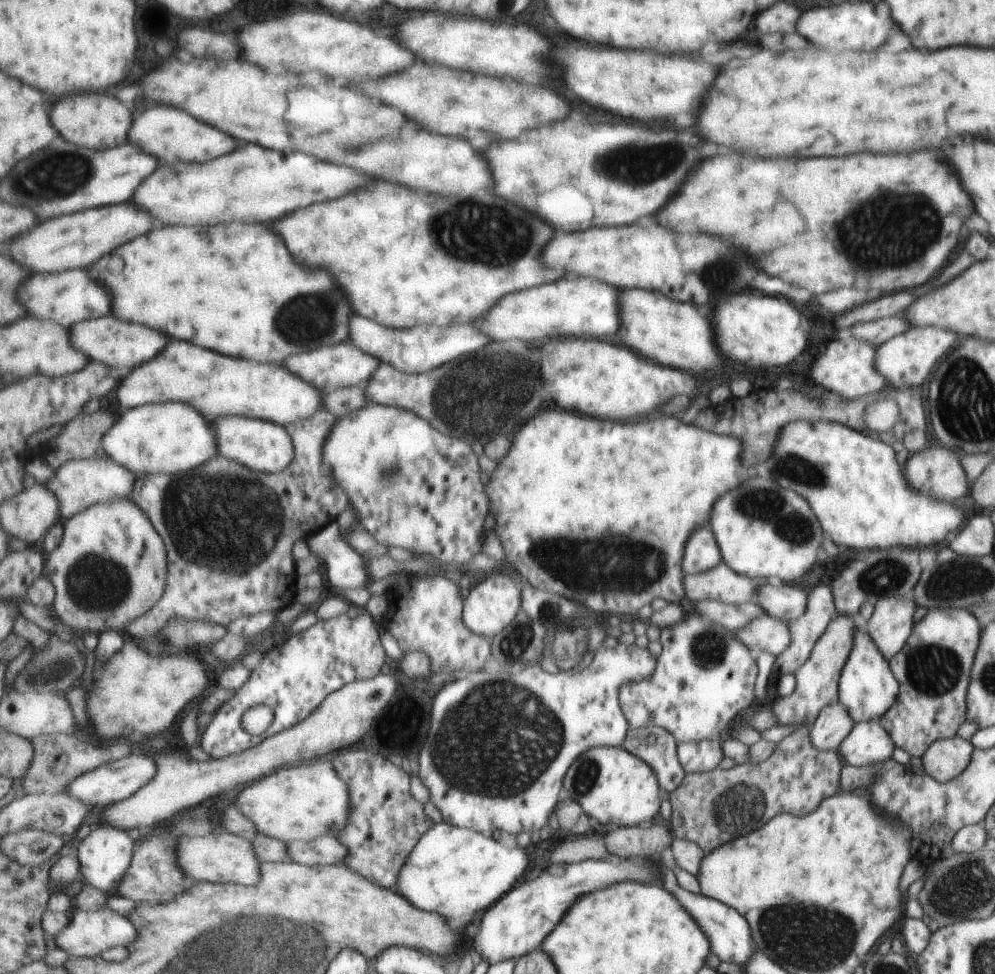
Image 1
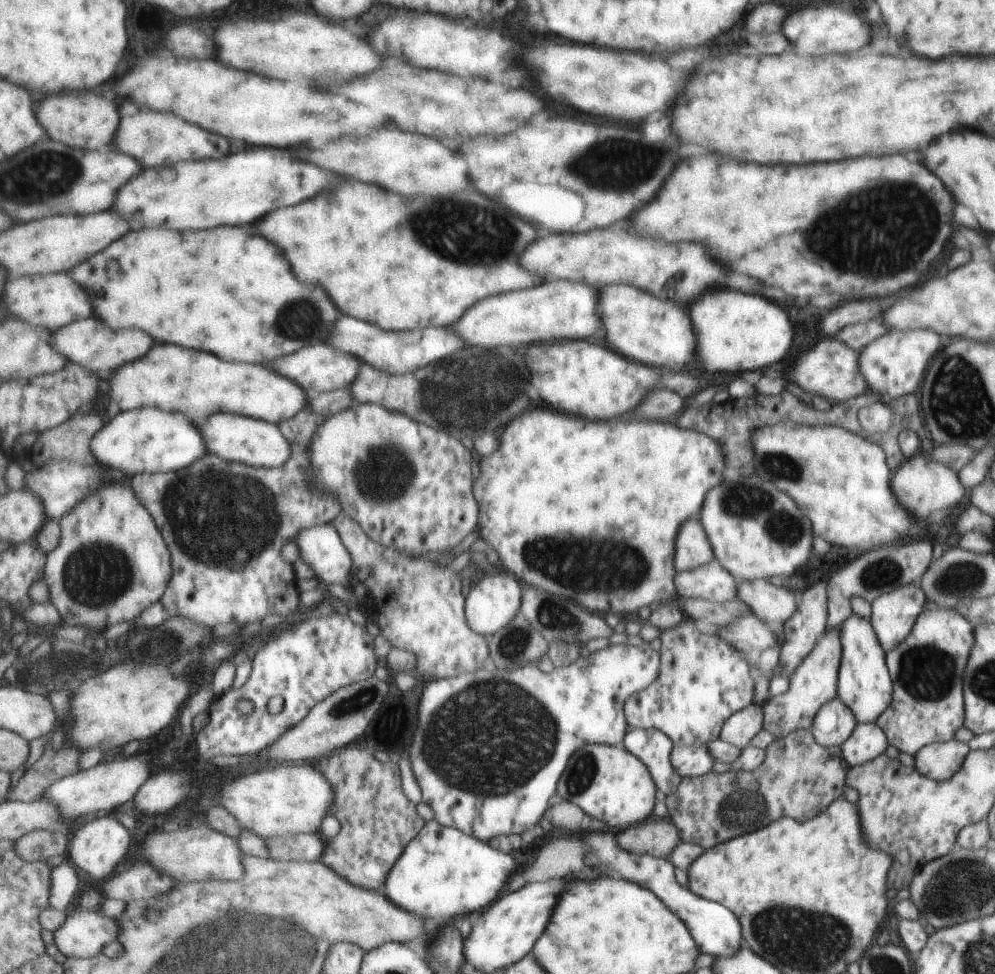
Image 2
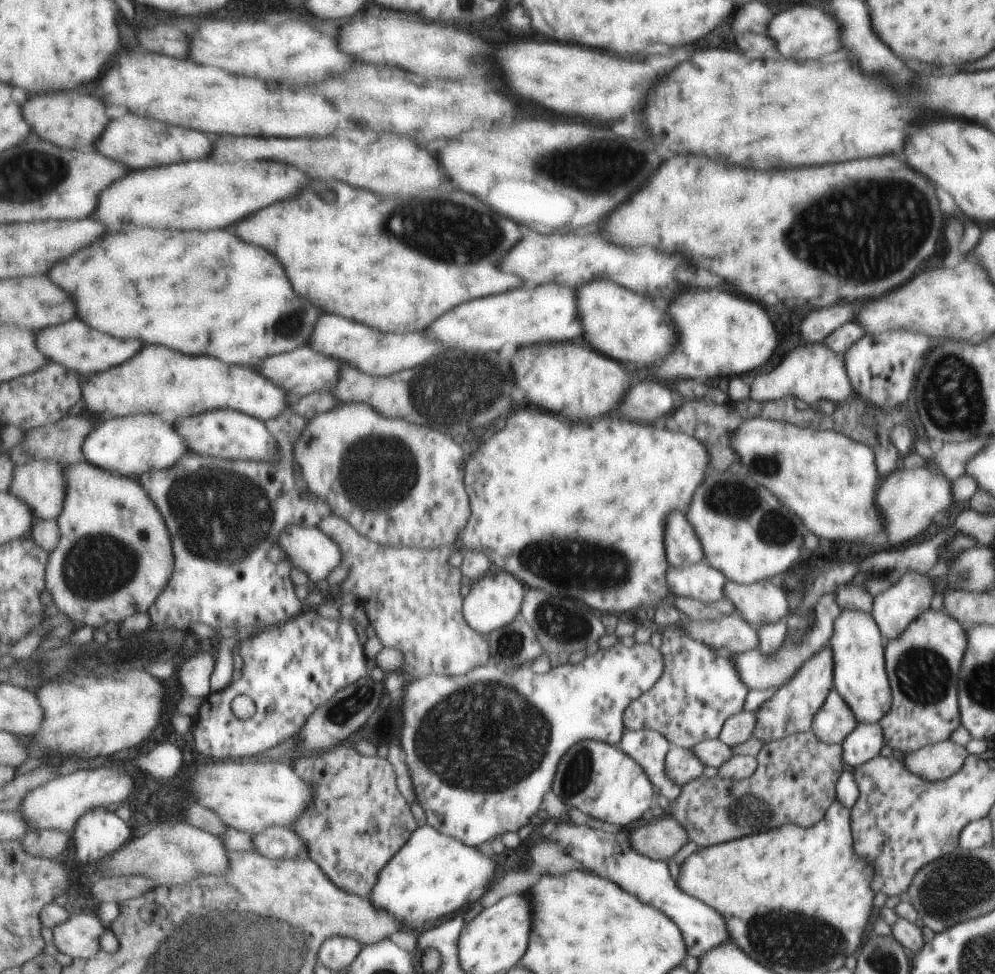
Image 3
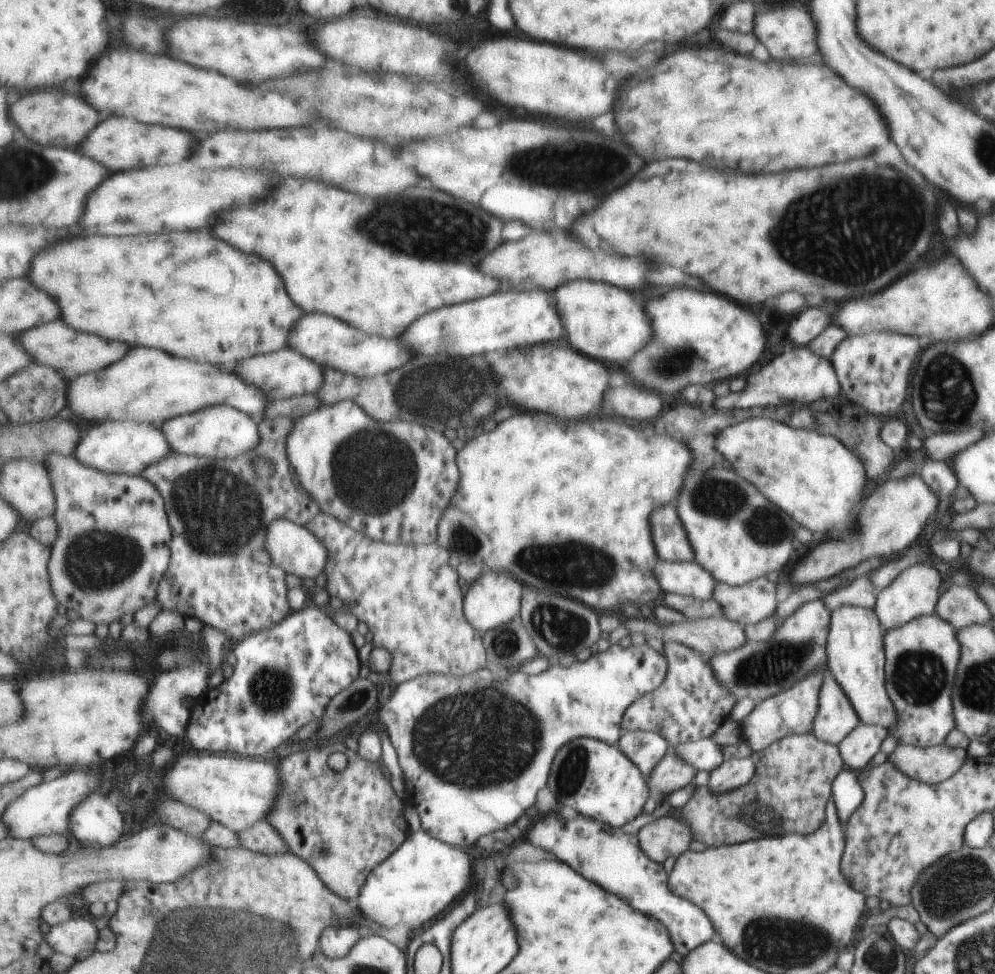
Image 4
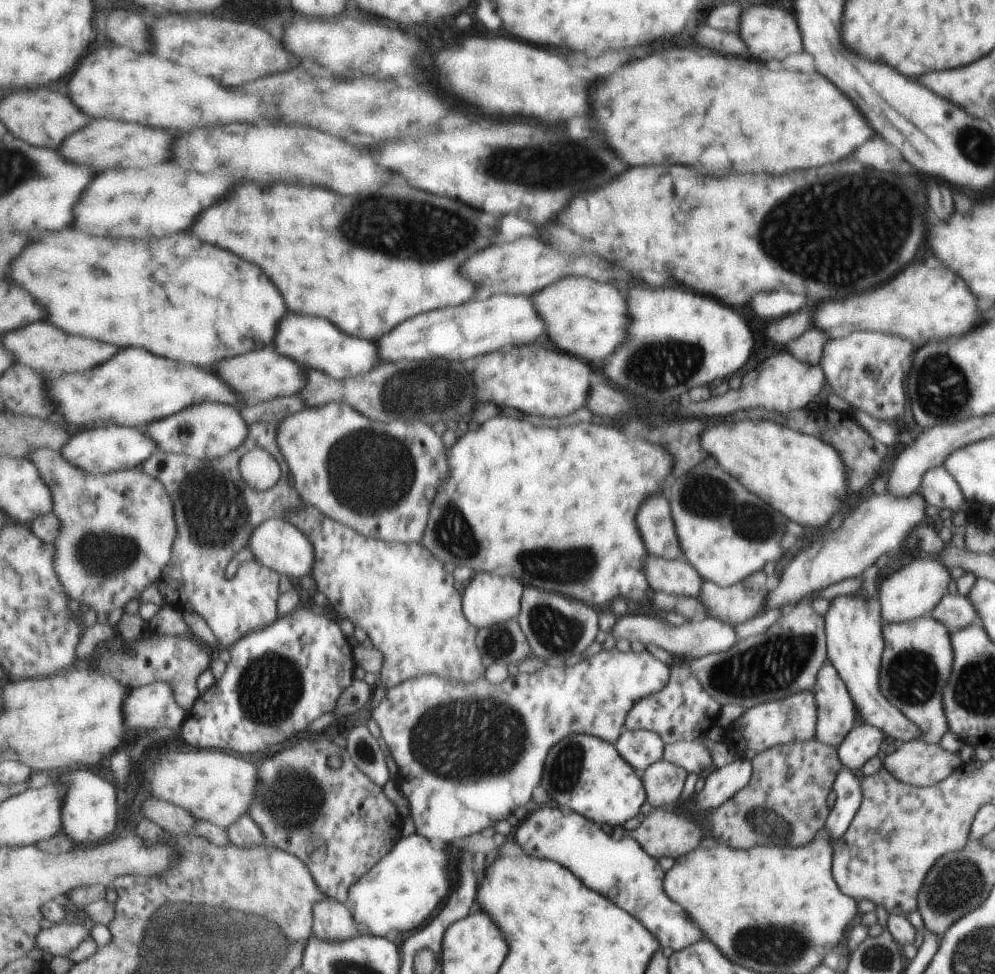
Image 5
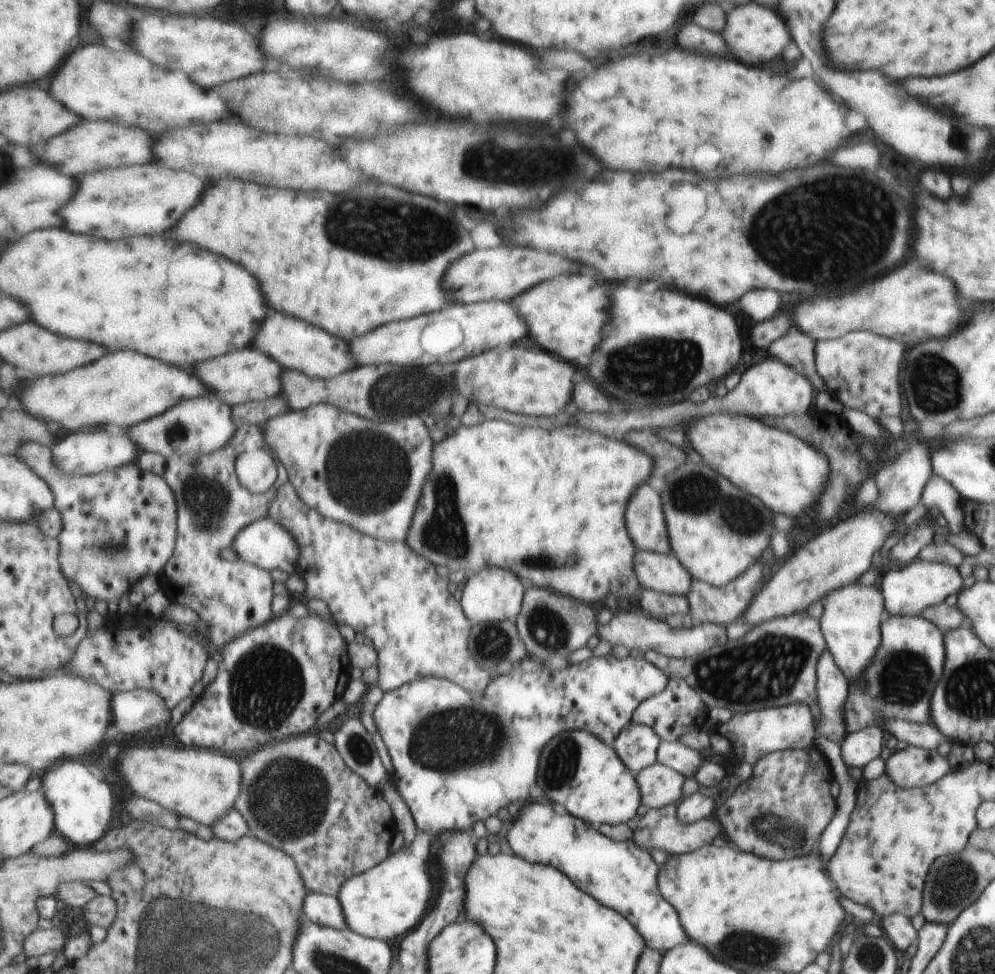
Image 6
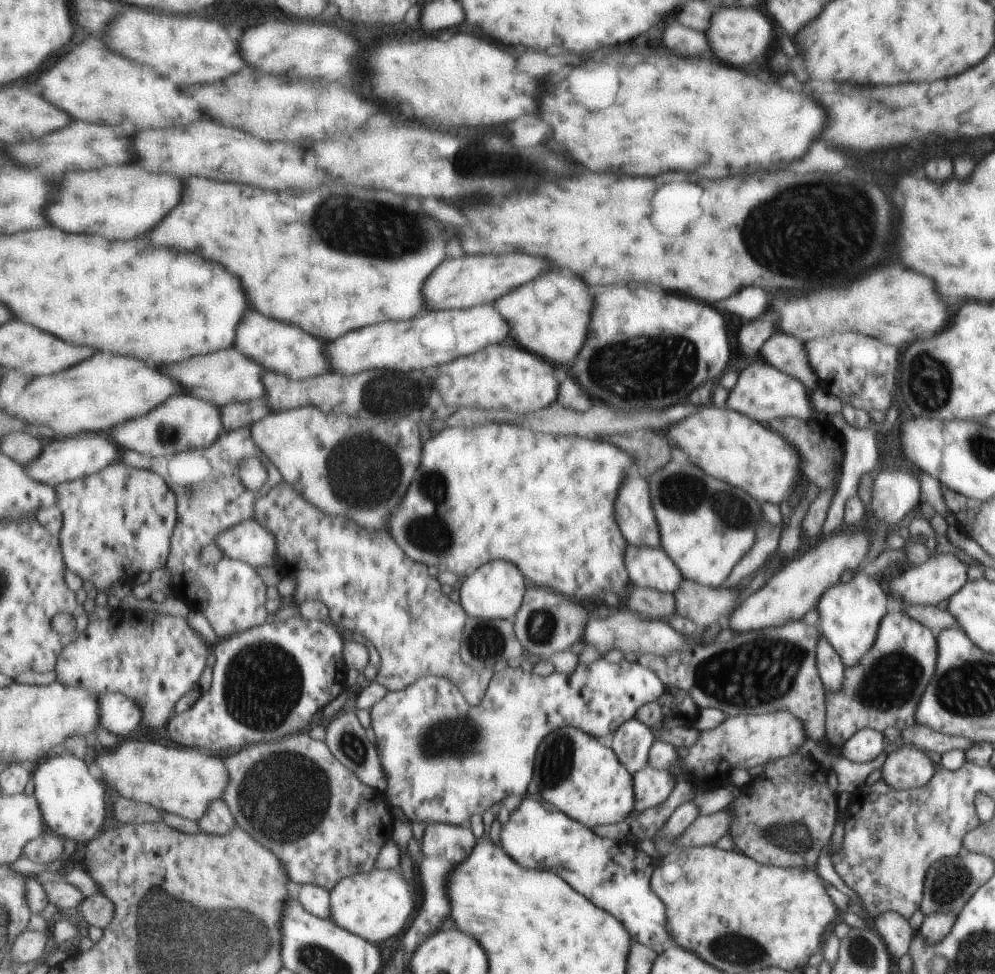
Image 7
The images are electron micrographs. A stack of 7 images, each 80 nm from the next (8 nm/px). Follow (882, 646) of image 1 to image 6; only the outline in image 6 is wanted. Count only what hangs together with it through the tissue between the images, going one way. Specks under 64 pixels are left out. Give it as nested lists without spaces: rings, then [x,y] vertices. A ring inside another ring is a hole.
[[[914,559],[911,563],[896,568],[889,566],[891,572],[887,572],[881,580],[881,596],[884,598],[885,610],[889,616],[915,616],[921,610],[940,604],[949,594],[961,588],[961,576],[953,566],[947,566],[935,561]]]

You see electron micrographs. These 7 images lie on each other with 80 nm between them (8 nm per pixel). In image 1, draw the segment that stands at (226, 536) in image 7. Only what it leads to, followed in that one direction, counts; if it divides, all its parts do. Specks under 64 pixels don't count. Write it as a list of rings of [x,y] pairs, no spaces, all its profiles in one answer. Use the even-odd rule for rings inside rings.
[[[338,522],[313,534],[311,538],[306,539],[306,544],[312,556],[317,556],[326,566],[326,575],[328,581],[337,591],[347,590],[347,588],[363,588],[367,581],[371,583],[367,576],[367,568],[363,558],[355,552],[355,549],[345,540],[338,528]]]

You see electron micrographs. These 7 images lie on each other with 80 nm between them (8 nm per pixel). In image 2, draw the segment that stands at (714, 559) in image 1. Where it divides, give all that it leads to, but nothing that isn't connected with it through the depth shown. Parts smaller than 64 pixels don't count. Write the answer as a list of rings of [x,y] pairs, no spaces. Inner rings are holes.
[[[695,518],[683,522],[679,534],[674,538],[672,566],[675,570],[691,570],[713,559],[712,547],[709,546],[700,522]]]

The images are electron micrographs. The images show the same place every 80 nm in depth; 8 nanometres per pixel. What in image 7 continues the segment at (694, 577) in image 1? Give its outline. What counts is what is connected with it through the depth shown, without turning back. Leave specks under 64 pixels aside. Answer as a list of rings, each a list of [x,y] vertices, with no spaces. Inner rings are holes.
[[[626,544],[624,560],[629,580],[635,587],[673,594],[679,582],[683,582],[681,572],[663,550]]]

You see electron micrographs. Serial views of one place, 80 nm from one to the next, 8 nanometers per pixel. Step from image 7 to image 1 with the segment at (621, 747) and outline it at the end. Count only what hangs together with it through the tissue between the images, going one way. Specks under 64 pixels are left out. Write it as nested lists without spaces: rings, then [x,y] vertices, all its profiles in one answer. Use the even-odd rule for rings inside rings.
[[[659,727],[628,729],[621,747],[648,763],[665,792],[673,792],[686,776],[677,758],[677,742],[668,730]]]

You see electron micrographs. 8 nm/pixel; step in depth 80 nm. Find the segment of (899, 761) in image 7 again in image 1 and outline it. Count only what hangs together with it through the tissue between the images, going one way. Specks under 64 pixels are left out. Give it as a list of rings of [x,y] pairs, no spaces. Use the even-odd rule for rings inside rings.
[[[957,735],[933,742],[925,754],[920,756],[924,774],[940,783],[951,781],[967,768],[973,750],[975,749],[968,740]]]

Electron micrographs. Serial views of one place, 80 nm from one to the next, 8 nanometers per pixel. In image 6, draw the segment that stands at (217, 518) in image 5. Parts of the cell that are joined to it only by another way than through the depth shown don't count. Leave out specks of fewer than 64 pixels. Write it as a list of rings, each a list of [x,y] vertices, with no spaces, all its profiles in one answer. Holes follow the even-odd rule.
[[[242,425],[229,446],[215,454],[197,457],[172,457],[143,451],[137,464],[161,476],[175,492],[178,504],[178,536],[174,556],[159,575],[159,585],[167,598],[181,606],[188,606],[207,623],[212,643],[225,648],[229,642],[241,638],[273,618],[273,574],[243,558],[223,558],[223,550],[236,548],[237,536],[259,519],[269,516],[269,504],[277,492],[289,481],[283,462],[279,464],[277,484],[267,493],[251,493],[237,477],[236,463],[243,452],[254,449],[273,453],[265,440],[261,425]],[[185,464],[185,468],[183,468]],[[195,466],[195,468],[193,468]],[[185,470],[195,470],[187,474]],[[201,486],[201,492],[199,492]],[[199,506],[199,508],[197,508]]]

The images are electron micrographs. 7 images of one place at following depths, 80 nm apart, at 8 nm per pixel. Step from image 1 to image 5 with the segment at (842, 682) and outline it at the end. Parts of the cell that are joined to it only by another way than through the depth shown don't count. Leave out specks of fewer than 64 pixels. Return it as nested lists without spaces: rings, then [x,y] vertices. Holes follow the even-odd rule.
[[[837,596],[830,600],[829,610],[824,615],[824,634],[827,640],[828,662],[845,684],[851,702],[862,724],[879,728],[889,740],[903,742],[919,738],[917,726],[911,722],[892,703],[885,698],[880,688],[880,668],[883,662],[884,642],[881,642],[881,618],[879,618],[879,599],[861,596]]]

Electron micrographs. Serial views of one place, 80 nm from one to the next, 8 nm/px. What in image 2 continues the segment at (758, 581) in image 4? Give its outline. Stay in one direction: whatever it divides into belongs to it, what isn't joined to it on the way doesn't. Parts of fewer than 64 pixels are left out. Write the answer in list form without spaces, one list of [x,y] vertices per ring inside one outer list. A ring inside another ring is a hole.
[[[763,579],[736,581],[735,597],[771,631],[781,630],[782,624],[796,611],[798,600],[798,594],[793,594],[785,583],[774,586]]]

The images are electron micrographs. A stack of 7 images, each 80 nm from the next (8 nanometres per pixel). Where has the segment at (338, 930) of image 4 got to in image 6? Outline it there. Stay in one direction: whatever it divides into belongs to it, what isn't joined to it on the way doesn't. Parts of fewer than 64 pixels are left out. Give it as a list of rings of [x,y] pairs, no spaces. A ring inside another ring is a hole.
[[[309,891],[305,898],[304,915],[315,924],[337,930],[349,930],[343,906],[335,896]]]

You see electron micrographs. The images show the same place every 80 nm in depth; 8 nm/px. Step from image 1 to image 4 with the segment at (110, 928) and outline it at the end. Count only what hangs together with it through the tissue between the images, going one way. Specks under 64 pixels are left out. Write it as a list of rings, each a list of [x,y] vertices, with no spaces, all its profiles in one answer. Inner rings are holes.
[[[75,918],[50,927],[45,940],[53,952],[74,957],[81,952],[95,951],[99,933],[93,921]]]

